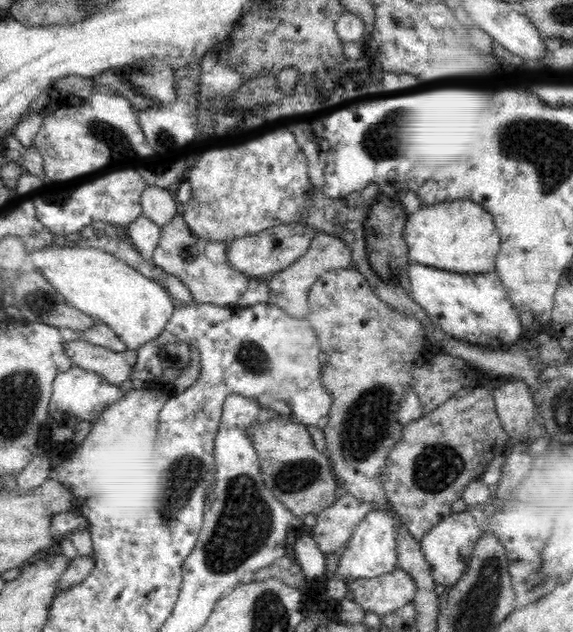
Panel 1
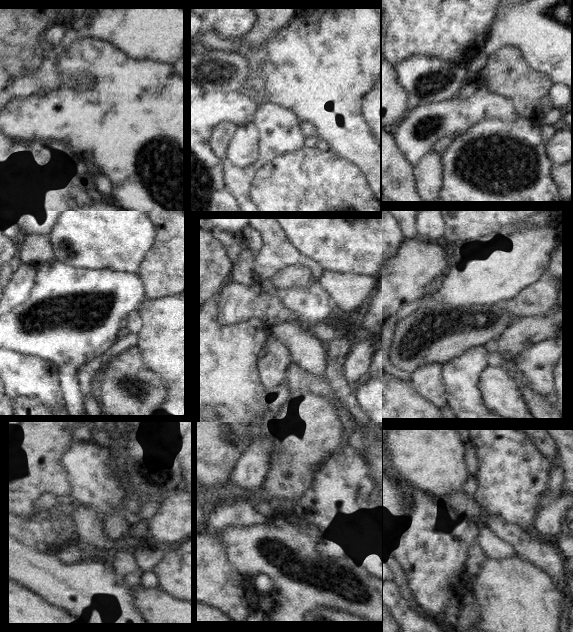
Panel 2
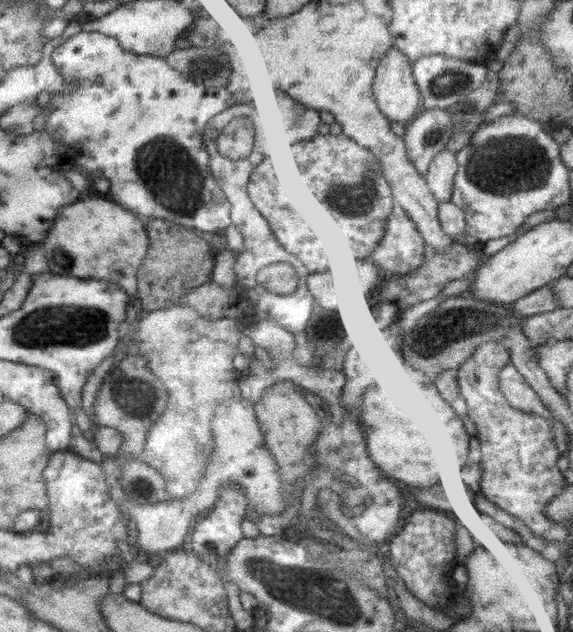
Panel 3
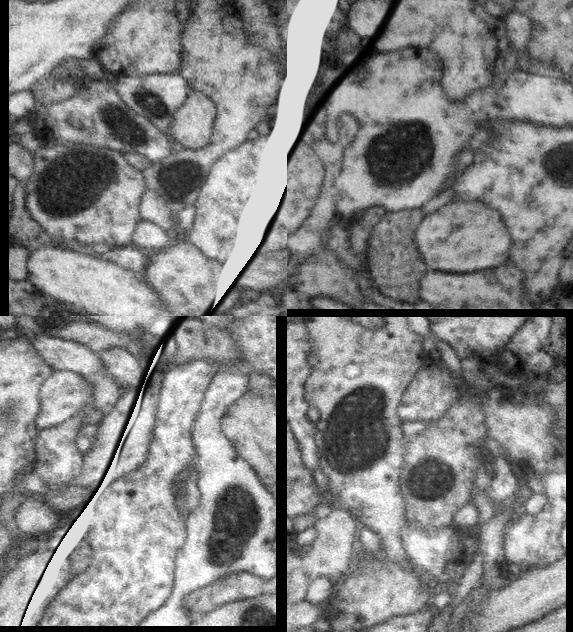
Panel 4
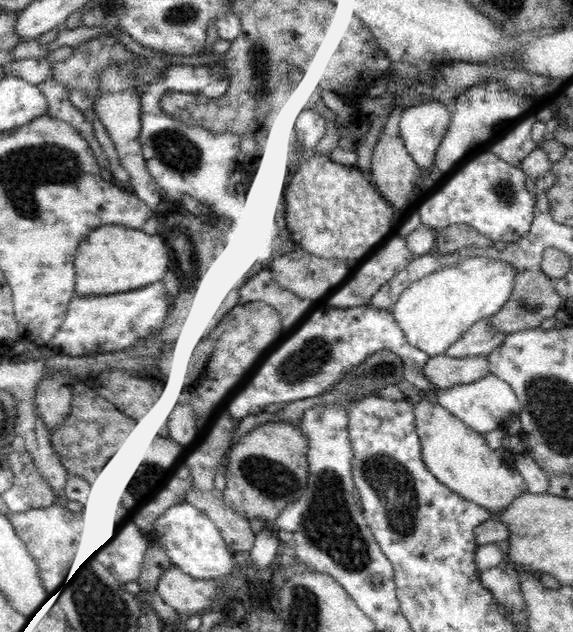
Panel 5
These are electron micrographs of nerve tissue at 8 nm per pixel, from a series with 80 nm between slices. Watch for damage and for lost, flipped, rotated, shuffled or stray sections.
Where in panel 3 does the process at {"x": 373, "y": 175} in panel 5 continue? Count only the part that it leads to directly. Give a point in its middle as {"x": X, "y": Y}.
{"x": 396, "y": 92}

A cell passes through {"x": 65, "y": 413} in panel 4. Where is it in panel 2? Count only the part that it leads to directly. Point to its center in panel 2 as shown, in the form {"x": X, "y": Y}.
{"x": 499, "y": 391}

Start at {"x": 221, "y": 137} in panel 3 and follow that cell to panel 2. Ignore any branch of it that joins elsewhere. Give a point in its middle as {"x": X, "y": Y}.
{"x": 144, "y": 126}

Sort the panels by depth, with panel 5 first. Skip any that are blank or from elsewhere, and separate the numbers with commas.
5, 1, 4, 2, 3

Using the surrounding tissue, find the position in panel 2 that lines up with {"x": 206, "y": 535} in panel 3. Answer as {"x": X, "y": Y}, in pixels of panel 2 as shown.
{"x": 223, "y": 517}

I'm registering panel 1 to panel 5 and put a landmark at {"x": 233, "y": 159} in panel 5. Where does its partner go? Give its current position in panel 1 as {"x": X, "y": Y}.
{"x": 335, "y": 137}

